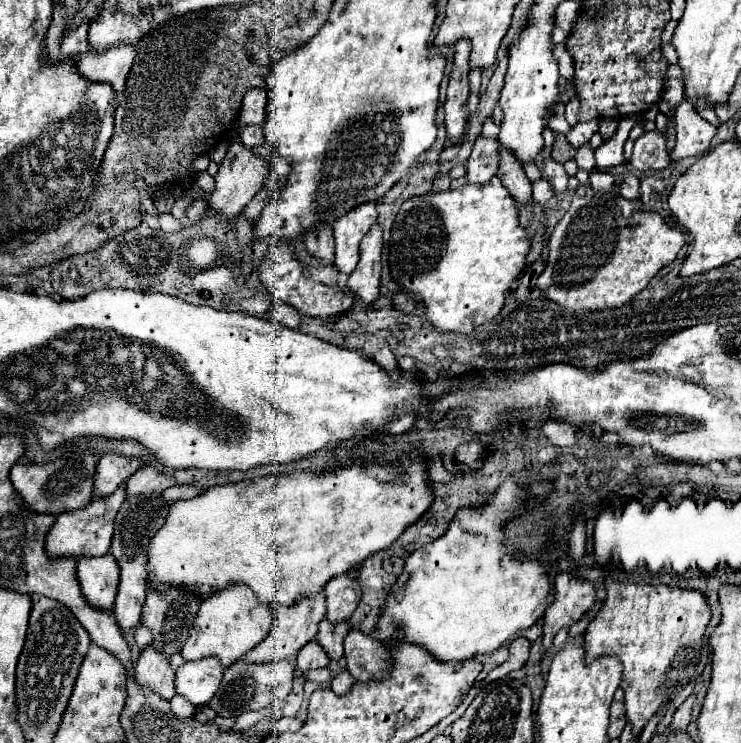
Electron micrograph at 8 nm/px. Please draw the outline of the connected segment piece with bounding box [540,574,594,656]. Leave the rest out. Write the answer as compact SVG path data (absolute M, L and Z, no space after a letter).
M558 574L554 590L556 598L544 612L544 636L540 648L542 656L552 648L556 632L566 626L572 626L594 604L592 584L572 578L570 574Z

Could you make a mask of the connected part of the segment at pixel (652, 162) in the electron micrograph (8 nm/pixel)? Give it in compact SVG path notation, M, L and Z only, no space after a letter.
M658 130L644 132L640 138L636 138L630 164L640 172L662 170L668 166L668 152Z

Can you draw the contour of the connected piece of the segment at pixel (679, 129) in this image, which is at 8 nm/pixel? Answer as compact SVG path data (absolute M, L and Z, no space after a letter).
M666 102L660 104L660 110L668 116L672 114L676 120L676 148L672 152L674 160L682 160L686 156L698 156L706 152L716 136L716 126L706 122L688 102L670 108Z

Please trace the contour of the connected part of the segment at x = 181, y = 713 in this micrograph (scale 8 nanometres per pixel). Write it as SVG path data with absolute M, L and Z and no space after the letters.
M178 694L170 700L170 706L172 706L172 714L174 714L178 720L188 720L188 718L192 718L194 712L196 712L196 708L192 708L192 704L188 704L188 700L182 698L182 696L178 696Z

